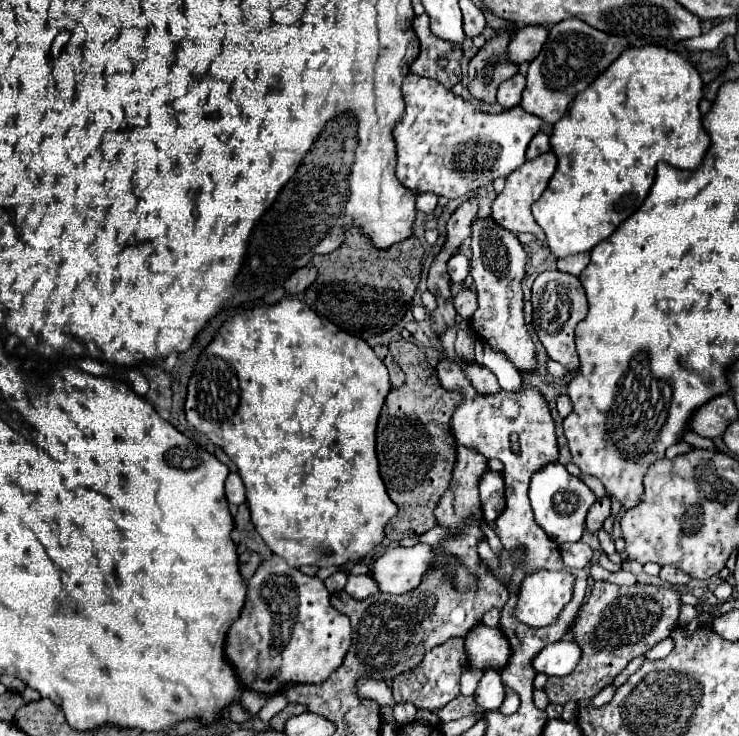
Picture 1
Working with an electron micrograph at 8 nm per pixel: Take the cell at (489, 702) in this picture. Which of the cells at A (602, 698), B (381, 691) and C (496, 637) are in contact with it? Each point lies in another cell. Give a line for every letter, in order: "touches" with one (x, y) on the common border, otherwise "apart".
A: apart
B: apart
C: touches (493, 669)

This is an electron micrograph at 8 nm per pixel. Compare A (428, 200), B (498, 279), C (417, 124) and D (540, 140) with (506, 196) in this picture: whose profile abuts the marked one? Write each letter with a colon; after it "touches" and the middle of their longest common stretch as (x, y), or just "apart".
A: apart
B: touches (502, 226)
C: touches (515, 168)
D: touches (538, 155)

